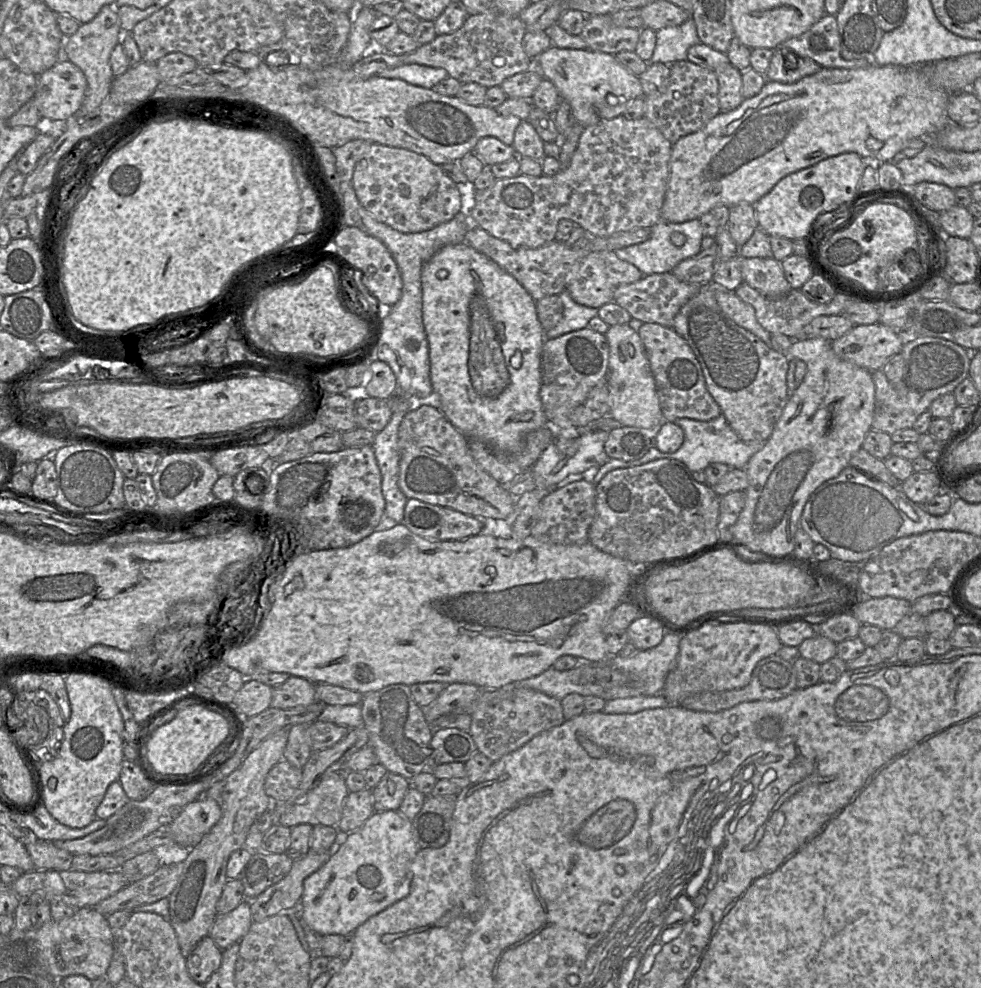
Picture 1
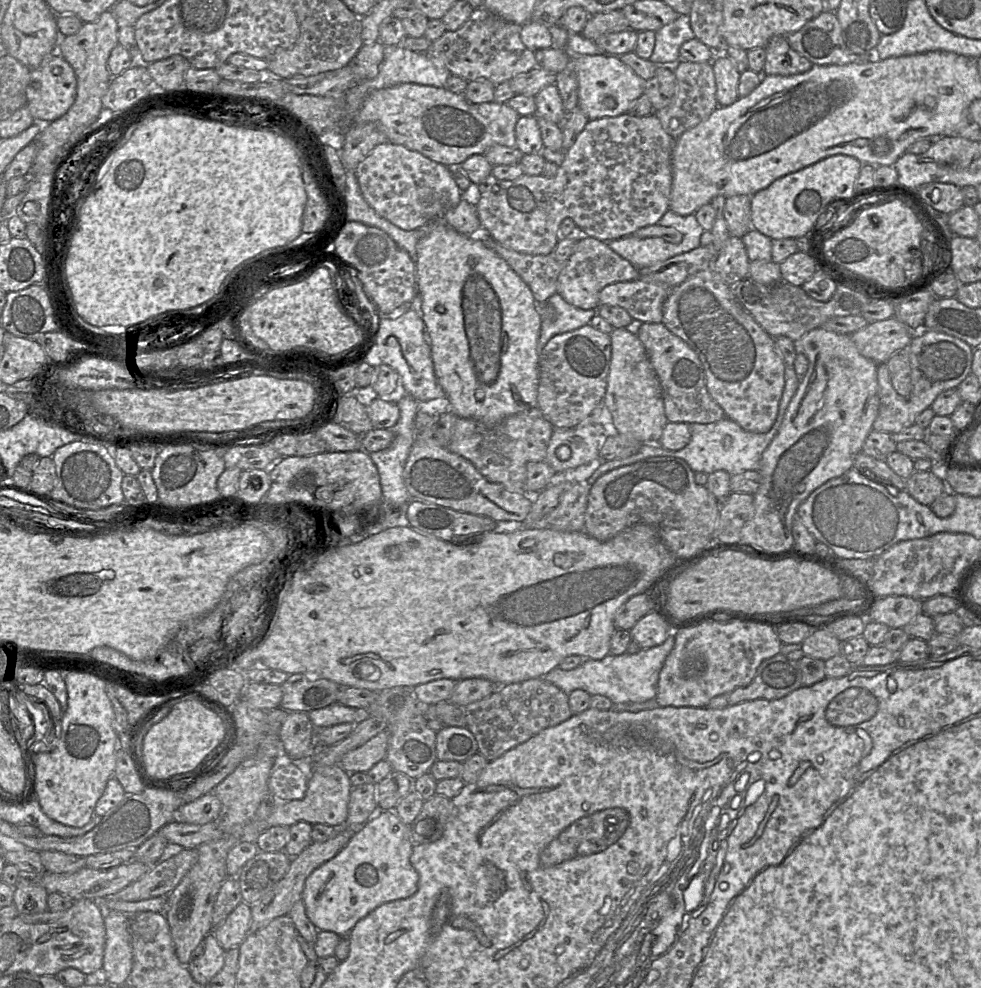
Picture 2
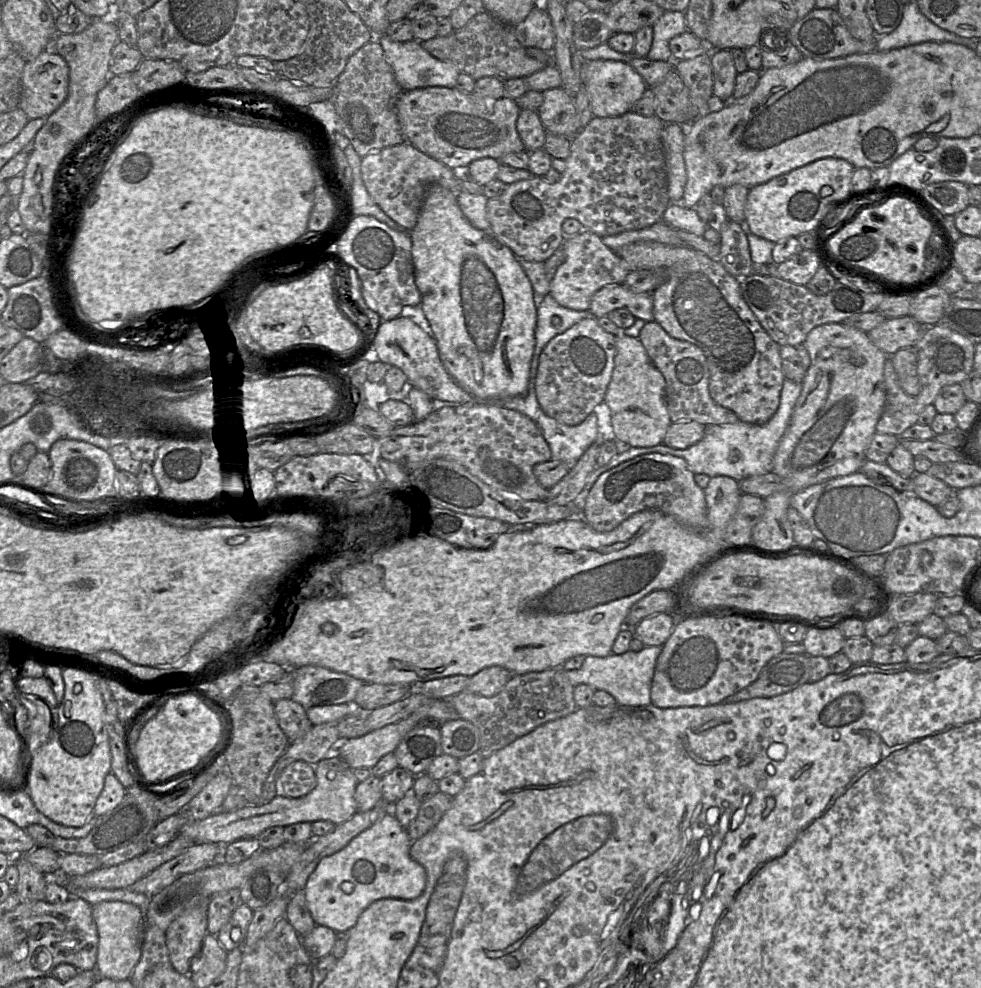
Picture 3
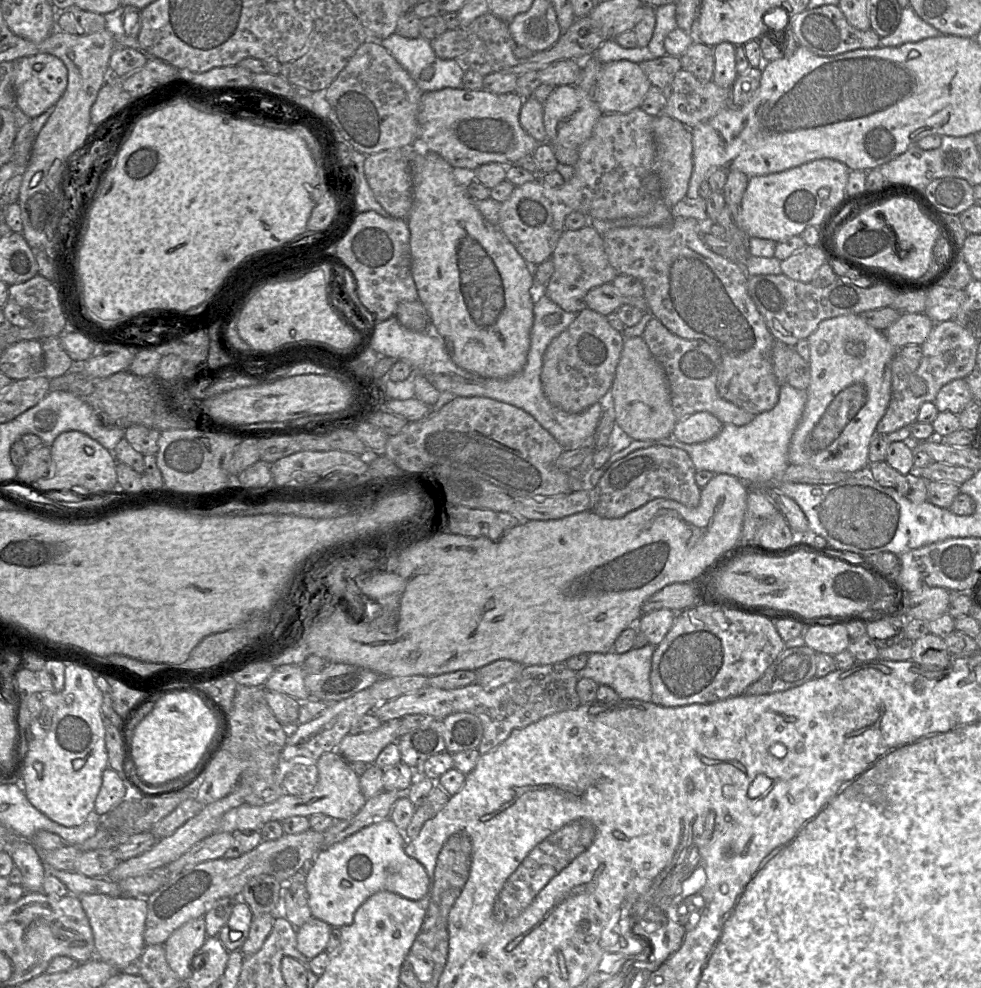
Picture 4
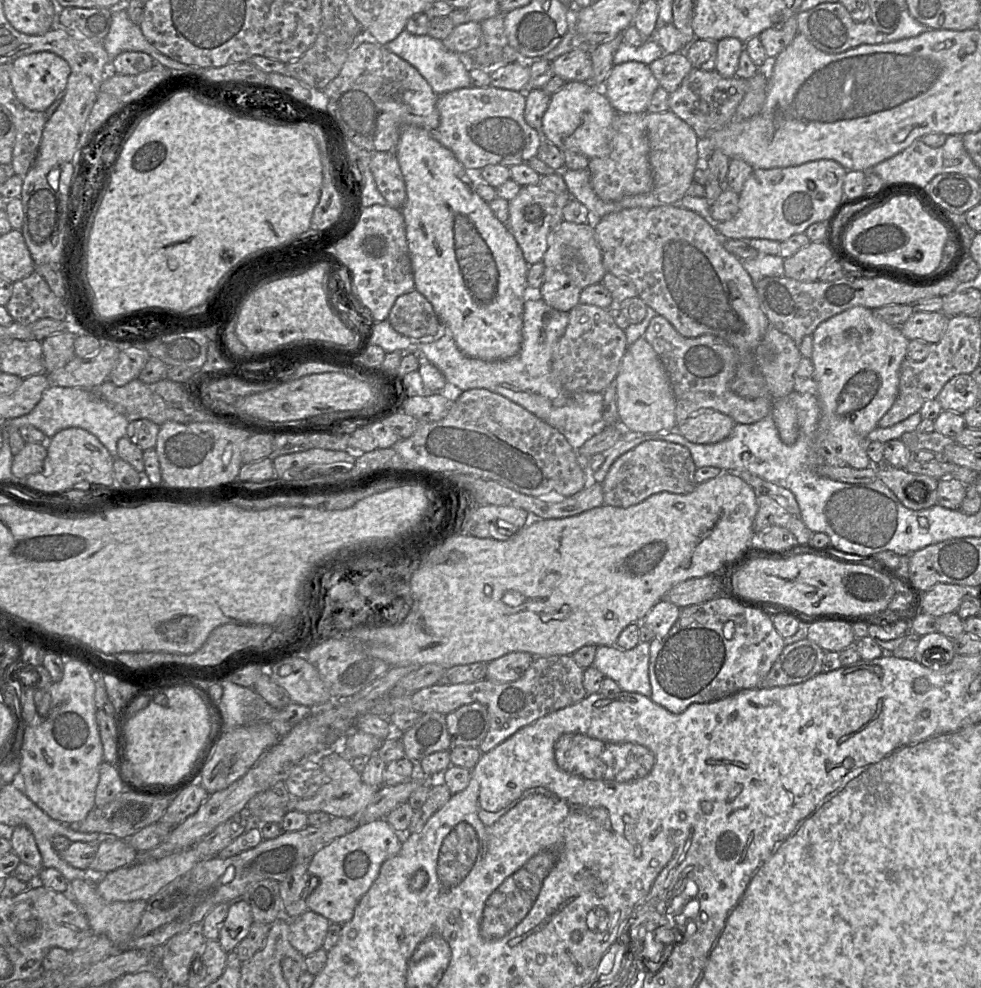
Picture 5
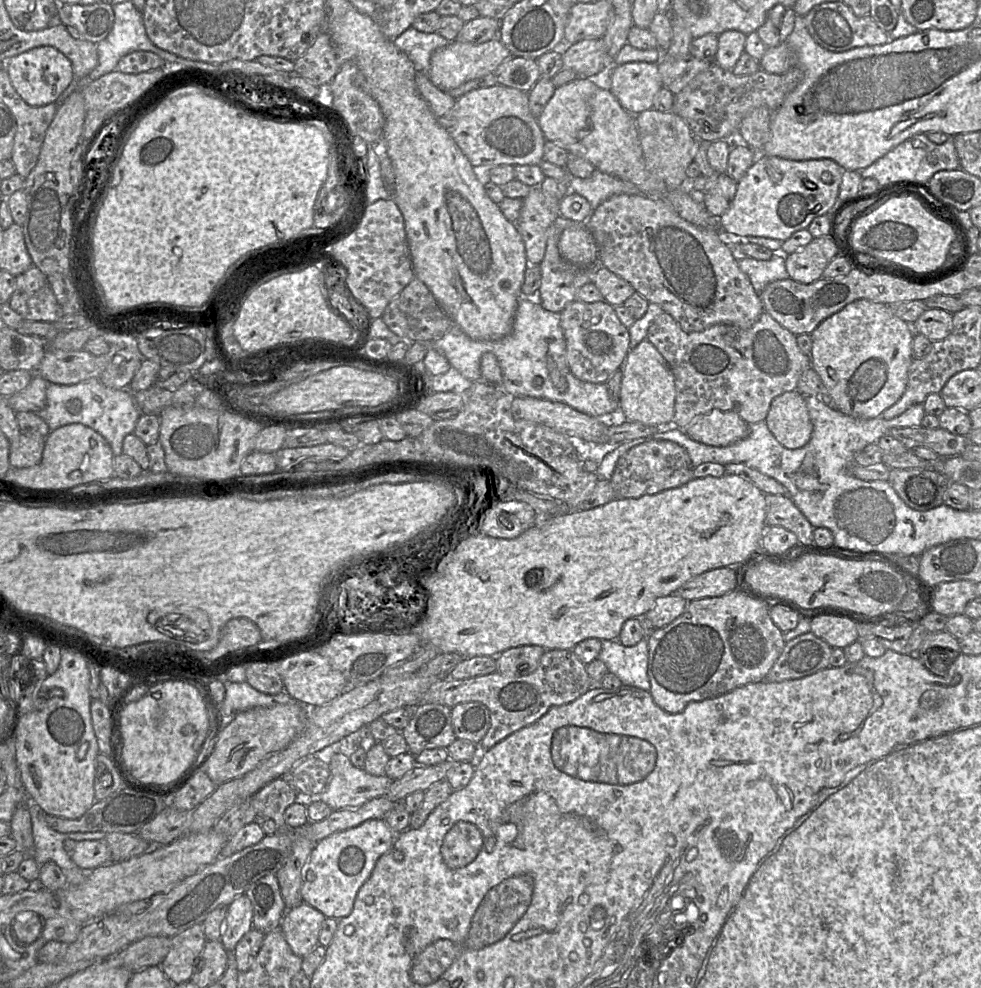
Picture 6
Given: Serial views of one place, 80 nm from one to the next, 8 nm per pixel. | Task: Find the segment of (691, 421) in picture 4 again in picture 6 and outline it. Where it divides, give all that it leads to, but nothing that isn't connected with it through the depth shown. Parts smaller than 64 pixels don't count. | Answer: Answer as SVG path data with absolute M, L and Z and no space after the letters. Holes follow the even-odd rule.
M712 410L696 417L683 430L694 441L726 447L745 438L749 425L736 412Z

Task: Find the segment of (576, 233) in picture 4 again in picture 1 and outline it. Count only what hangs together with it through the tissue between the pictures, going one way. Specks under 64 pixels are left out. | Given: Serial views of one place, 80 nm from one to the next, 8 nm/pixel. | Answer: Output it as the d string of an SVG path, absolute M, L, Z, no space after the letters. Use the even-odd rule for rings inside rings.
M597 251L590 253L574 265L568 275L565 290L577 304L598 309L604 304L613 302L617 287L637 282L643 276L636 266L619 259L614 251Z

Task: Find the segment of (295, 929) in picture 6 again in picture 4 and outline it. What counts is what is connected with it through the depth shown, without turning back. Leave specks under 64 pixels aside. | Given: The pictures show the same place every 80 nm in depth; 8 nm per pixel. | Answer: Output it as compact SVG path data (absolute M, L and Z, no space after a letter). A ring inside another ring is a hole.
M311 917L297 928L297 948L308 959L325 951L330 939L332 927L317 918Z

